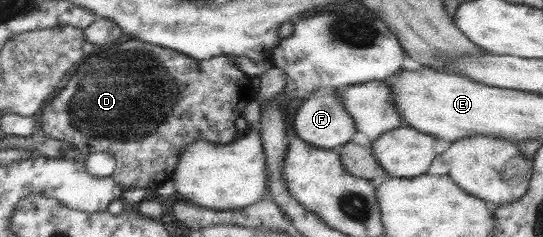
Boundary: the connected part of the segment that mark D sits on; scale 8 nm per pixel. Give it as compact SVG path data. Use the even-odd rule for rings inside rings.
M130 40L98 48L94 82L90 74L84 76L76 72L74 76L68 76L38 113L38 129L48 138L62 140L80 152L110 153L116 163L111 177L120 189L156 190L170 179L181 150L192 141L197 138L213 143L234 141L237 138L234 122L240 118L244 106L253 101L253 93L251 77L240 70L232 55L196 60L177 50Z

